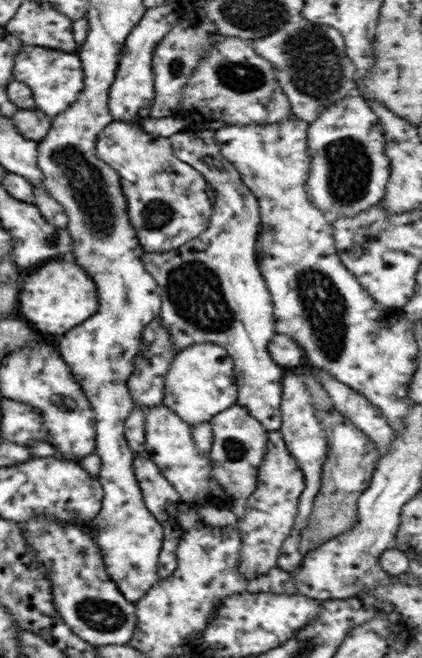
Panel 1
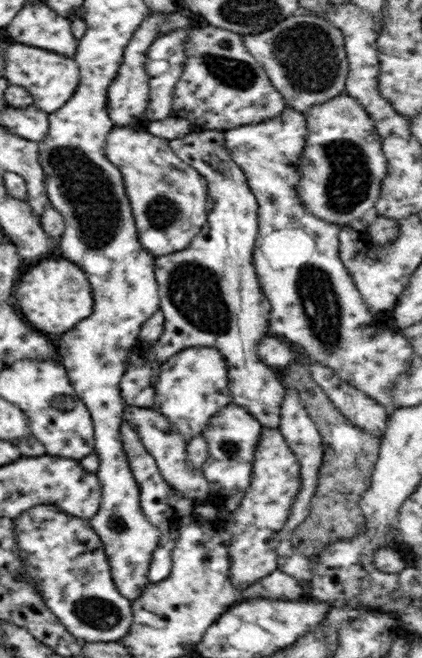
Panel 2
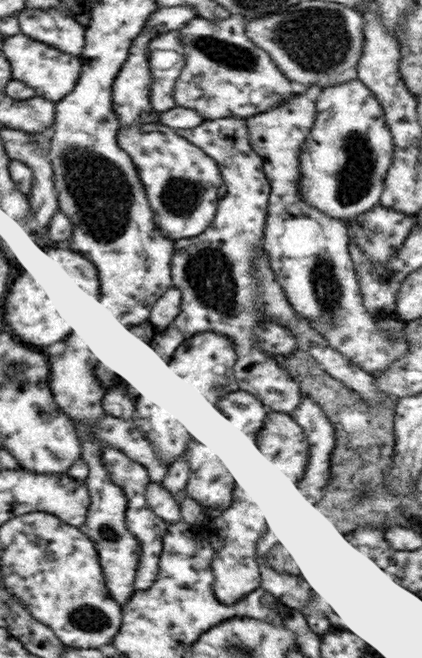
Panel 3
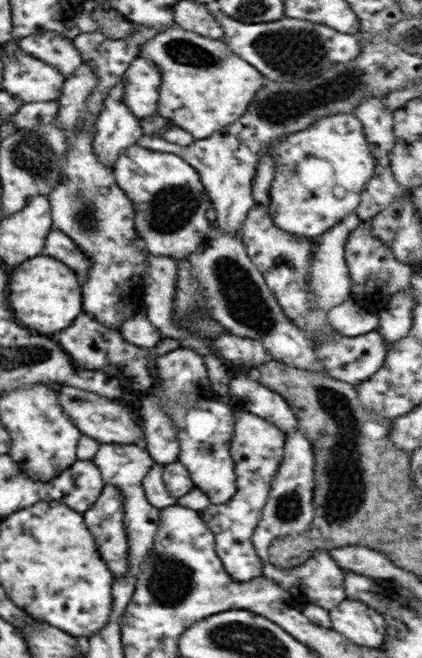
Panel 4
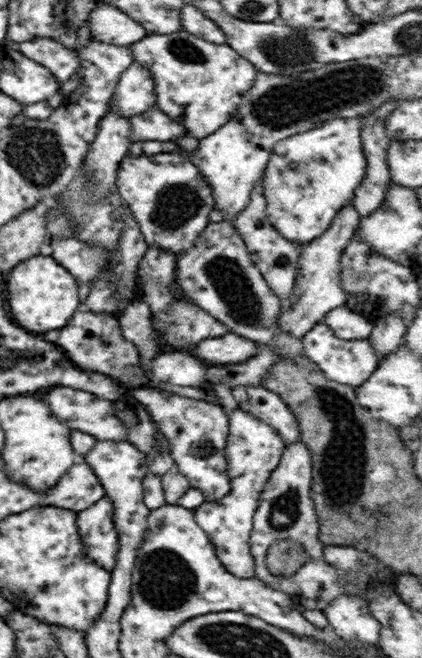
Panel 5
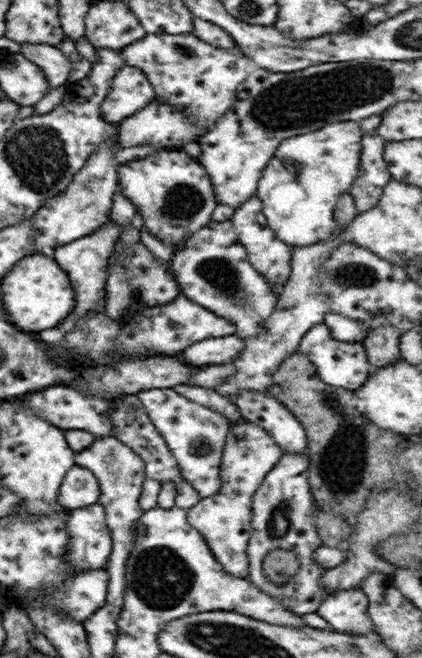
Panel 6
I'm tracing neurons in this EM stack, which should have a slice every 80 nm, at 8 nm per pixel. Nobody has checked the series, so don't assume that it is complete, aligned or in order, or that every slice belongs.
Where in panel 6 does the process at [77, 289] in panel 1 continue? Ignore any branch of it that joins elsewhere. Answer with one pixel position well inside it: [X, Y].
[38, 296]

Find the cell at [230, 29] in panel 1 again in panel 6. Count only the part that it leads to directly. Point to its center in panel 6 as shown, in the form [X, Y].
[256, 4]

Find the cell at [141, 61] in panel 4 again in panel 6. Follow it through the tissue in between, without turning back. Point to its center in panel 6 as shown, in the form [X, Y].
[130, 91]

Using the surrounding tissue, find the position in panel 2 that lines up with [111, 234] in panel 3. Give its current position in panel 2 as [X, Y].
[100, 247]

